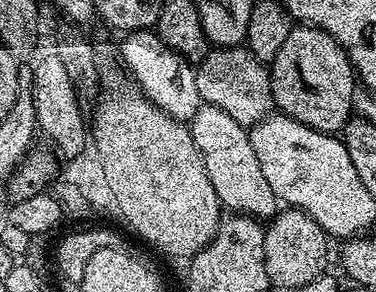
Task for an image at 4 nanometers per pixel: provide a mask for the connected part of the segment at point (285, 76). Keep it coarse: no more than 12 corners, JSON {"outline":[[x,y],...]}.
{"outline":[[293,25],[270,63],[279,113],[331,135],[358,75],[325,30]]}

